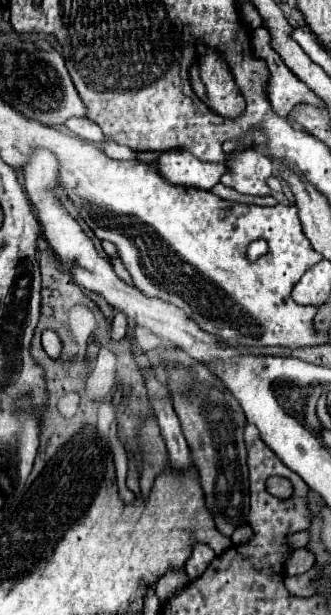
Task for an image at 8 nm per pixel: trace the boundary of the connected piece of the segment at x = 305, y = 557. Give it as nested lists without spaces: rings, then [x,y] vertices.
[[[294,549],[288,555],[288,561],[284,565],[286,575],[300,575],[310,571],[314,565],[314,555],[308,549]]]

